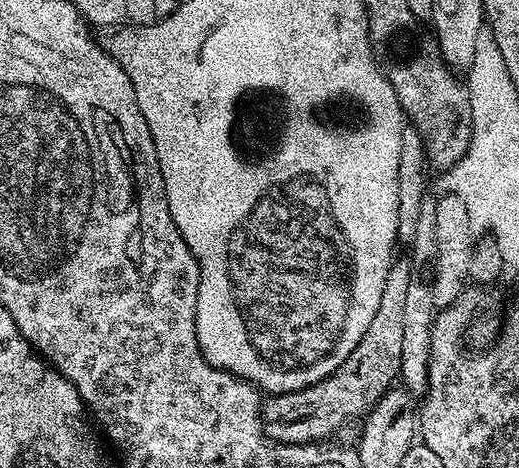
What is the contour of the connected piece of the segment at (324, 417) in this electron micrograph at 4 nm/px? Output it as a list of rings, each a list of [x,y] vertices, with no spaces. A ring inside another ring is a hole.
[[[392,260],[381,291],[381,307],[377,307],[377,315],[373,315],[361,343],[349,351],[349,359],[345,359],[337,371],[317,383],[304,385],[297,391],[277,393],[263,401],[267,436],[286,445],[326,442],[330,433],[337,432],[346,421],[361,417],[376,399],[396,384],[401,371],[401,347],[404,346],[404,306],[413,274],[412,262],[407,261]]]

